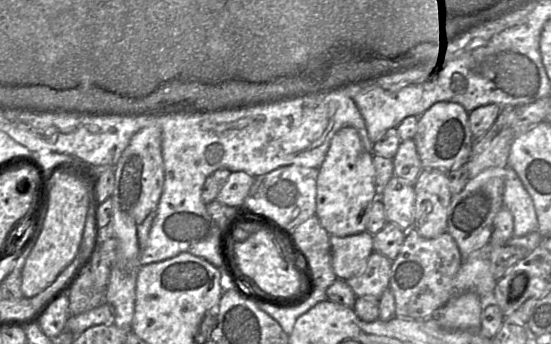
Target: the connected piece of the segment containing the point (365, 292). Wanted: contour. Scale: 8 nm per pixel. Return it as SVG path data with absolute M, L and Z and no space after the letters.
M373 251L363 271L346 280L346 283L357 297L379 299L390 288L391 263L386 256Z

